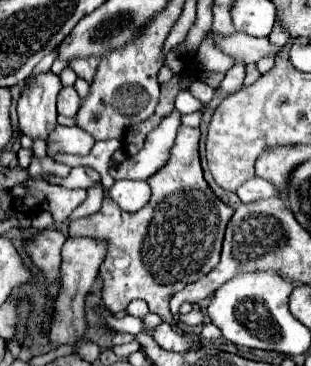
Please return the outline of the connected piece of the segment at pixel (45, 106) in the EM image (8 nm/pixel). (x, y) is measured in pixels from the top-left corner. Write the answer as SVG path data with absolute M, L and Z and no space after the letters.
M52 72L40 74L28 90L18 100L18 120L20 128L30 138L40 138L48 142L50 134L56 130L56 96L62 90L60 78Z

